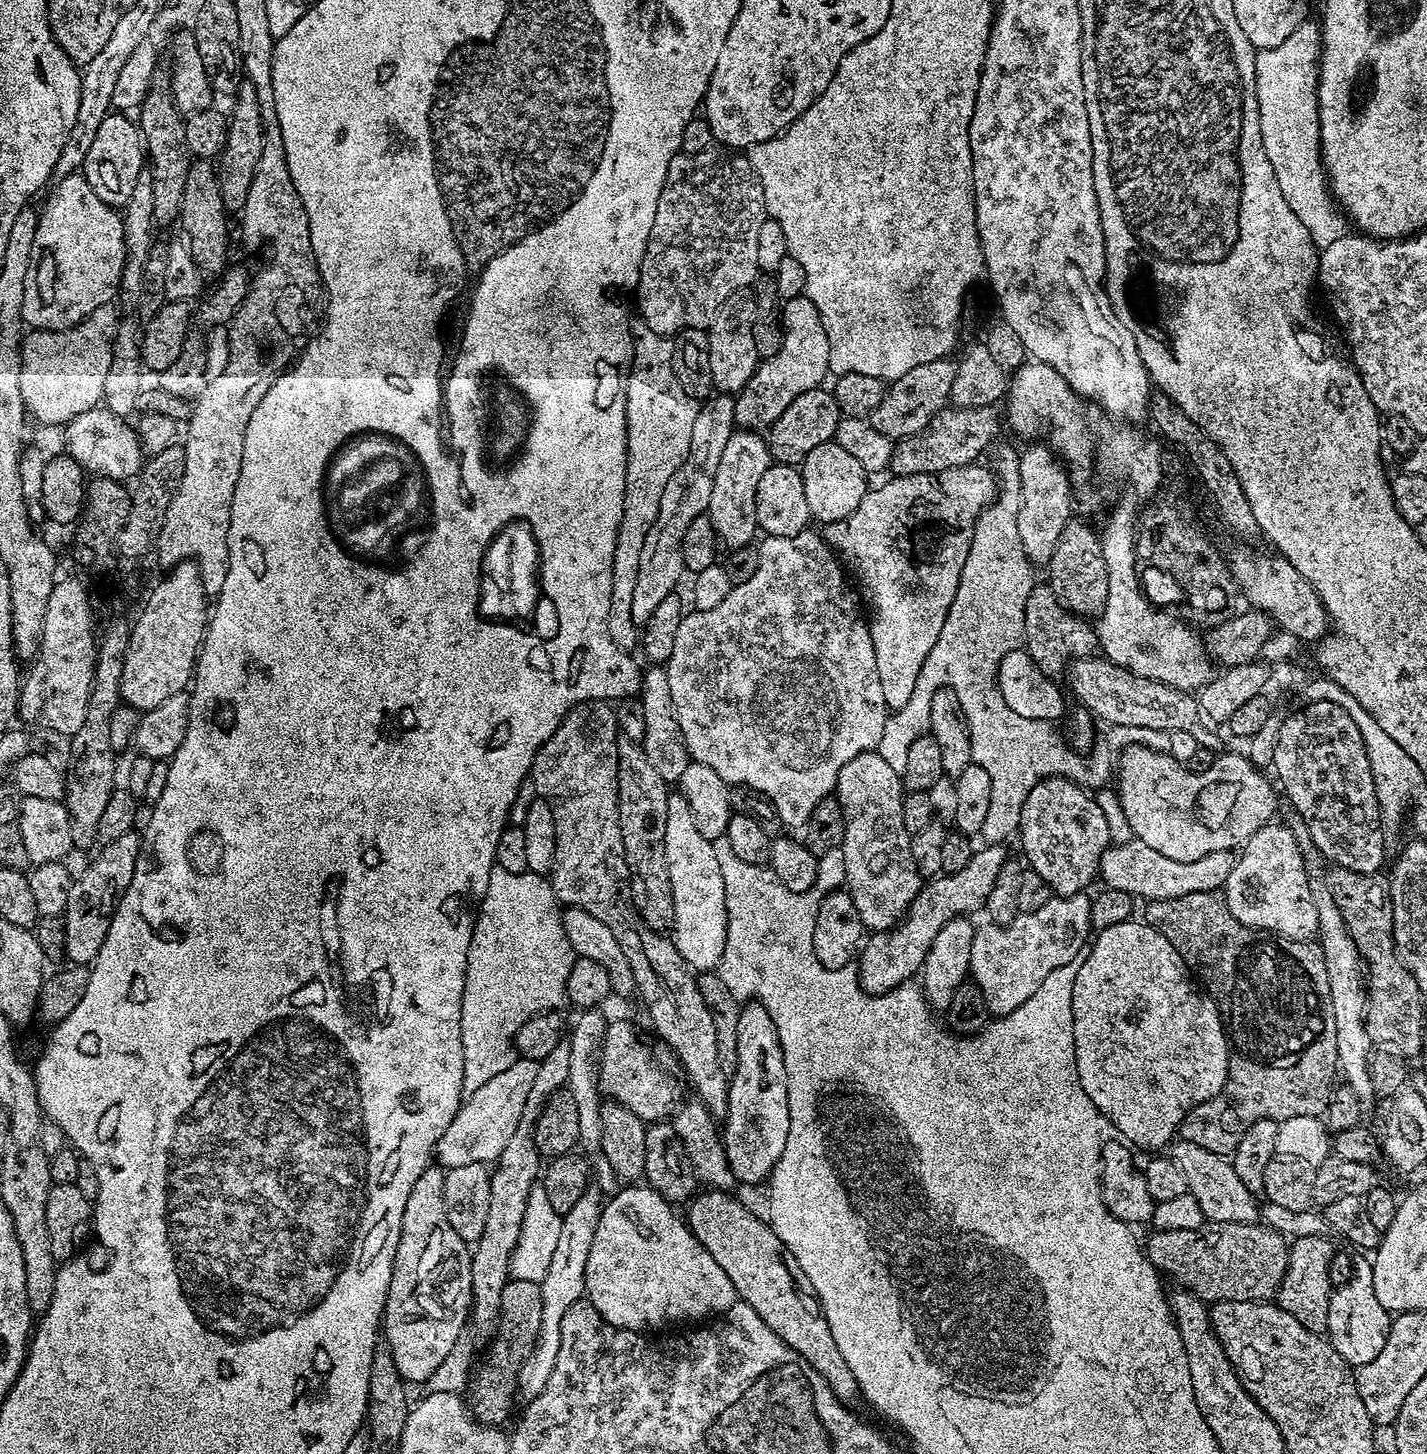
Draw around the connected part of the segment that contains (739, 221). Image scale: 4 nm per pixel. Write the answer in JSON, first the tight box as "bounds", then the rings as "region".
{"bounds":[634,146,765,338],"region":[[[716,146],[702,154],[676,155],[666,170],[666,182],[658,198],[654,226],[650,226],[650,238],[634,289],[634,308],[640,311],[644,327],[669,338],[684,328],[707,329],[730,294],[755,285],[760,272],[758,229],[765,218],[762,186],[747,155]]]}

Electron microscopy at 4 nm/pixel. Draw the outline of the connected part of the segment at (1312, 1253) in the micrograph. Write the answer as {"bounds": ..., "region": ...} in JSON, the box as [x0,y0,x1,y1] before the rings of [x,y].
{"bounds":[1274,1235,1334,1334],"region":[[[1327,1235],[1298,1236],[1291,1241],[1288,1249],[1288,1265],[1274,1297],[1286,1314],[1294,1314],[1306,1330],[1317,1334],[1327,1333],[1330,1298],[1334,1291],[1330,1282],[1330,1262],[1334,1255],[1332,1244]]]}

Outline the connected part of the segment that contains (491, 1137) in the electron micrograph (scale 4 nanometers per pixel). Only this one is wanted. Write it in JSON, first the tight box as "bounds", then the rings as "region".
{"bounds":[434,1058,538,1170],"region":[[[516,1058],[511,1066],[502,1070],[502,1074],[494,1074],[490,1082],[482,1082],[478,1090],[467,1093],[450,1126],[446,1126],[442,1138],[436,1143],[434,1156],[439,1167],[447,1170],[495,1162],[506,1147],[506,1142],[510,1142],[514,1130],[518,1130],[522,1110],[526,1110],[526,1097],[530,1094],[530,1086],[534,1086],[534,1078],[538,1078],[537,1061]]]}

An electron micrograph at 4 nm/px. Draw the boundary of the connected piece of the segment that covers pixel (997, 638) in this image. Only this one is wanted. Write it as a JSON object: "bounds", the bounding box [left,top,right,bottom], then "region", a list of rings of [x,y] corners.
{"bounds":[878,442,1114,844],"region":[[[1003,442],[995,445],[995,452],[994,475],[998,481],[996,499],[976,519],[970,550],[966,554],[966,566],[962,566],[962,578],[958,582],[958,594],[954,594],[950,614],[946,614],[946,622],[942,622],[942,634],[938,634],[938,642],[934,642],[934,650],[930,650],[930,654],[926,654],[926,662],[922,662],[918,682],[914,682],[914,694],[910,694],[906,706],[895,709],[889,715],[886,726],[882,730],[878,749],[880,756],[895,772],[904,773],[906,753],[910,751],[910,746],[917,738],[929,731],[928,723],[933,723],[934,717],[930,710],[930,702],[934,702],[934,694],[940,688],[954,690],[954,694],[958,694],[962,702],[962,715],[968,719],[974,763],[982,766],[986,774],[990,774],[992,783],[990,814],[986,814],[986,822],[982,822],[980,831],[984,844],[1004,844],[1011,836],[1013,839],[1017,835],[1022,802],[1026,802],[1026,794],[1030,794],[1032,787],[1045,776],[1064,776],[1085,790],[1100,788],[1107,780],[1109,783],[1114,776],[1114,752],[1112,756],[1111,750],[1106,745],[1097,743],[1091,749],[1092,757],[1087,760],[1084,754],[1077,751],[1067,739],[1056,741],[1056,732],[1052,729],[1055,728],[1053,721],[1031,720],[1022,718],[1022,714],[1014,714],[1014,710],[1006,706],[1006,698],[1002,698],[1000,693],[1000,686],[996,682],[998,666],[1006,654],[1017,651],[1024,642],[1026,598],[1034,587],[1034,579],[1032,580],[1034,565],[1028,561],[1022,550],[1022,538],[1018,538],[1020,452]]]}

